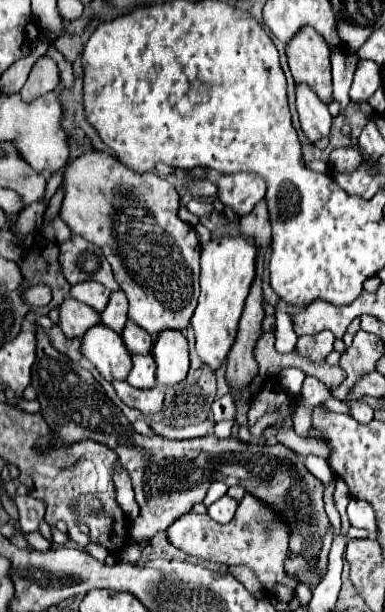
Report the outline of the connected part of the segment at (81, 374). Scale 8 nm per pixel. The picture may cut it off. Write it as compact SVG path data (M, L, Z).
M39 327L37 329L37 361L33 367L31 385L37 389L41 413L43 413L43 417L47 417L51 429L61 433L63 441L73 443L73 441L81 441L81 439L93 439L97 443L107 445L109 449L113 449L117 453L121 465L131 475L135 499L141 509L139 517L131 523L131 529L129 529L129 533L135 541L151 539L157 531L165 531L175 519L179 519L183 513L191 511L191 507L195 503L201 503L205 499L207 489L213 483L213 479L225 481L227 485L243 485L249 493L255 493L259 499L263 499L271 509L275 509L275 513L279 513L291 525L293 553L301 551L303 555L311 557L311 569L307 569L307 573L303 573L303 561L299 561L299 557L287 561L287 573L293 573L293 577L299 577L299 581L311 583L311 587L315 587L319 583L321 575L317 571L317 555L319 555L321 539L327 531L329 519L327 519L327 513L323 507L325 505L323 503L323 485L317 477L313 477L307 471L301 455L297 455L295 451L291 451L289 447L285 447L281 443L257 445L257 443L247 443L247 441L239 441L239 439L231 439L231 437L217 439L215 435L205 435L205 437L189 439L189 441L175 441L175 439L167 439L167 437L143 437L133 431L131 423L123 417L121 409L105 395L103 387L95 381L95 377L87 369L75 369L75 367L81 367L81 365L77 361L71 361L63 353L59 353L51 345L49 335Z

